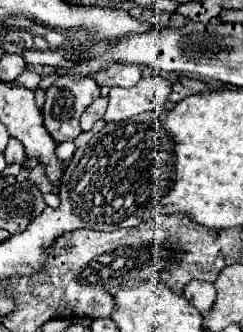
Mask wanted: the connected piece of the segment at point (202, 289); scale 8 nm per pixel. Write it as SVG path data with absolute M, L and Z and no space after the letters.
M189 281L183 289L183 295L197 311L201 311L201 315L205 315L213 307L215 287L213 283L205 283L205 281Z

